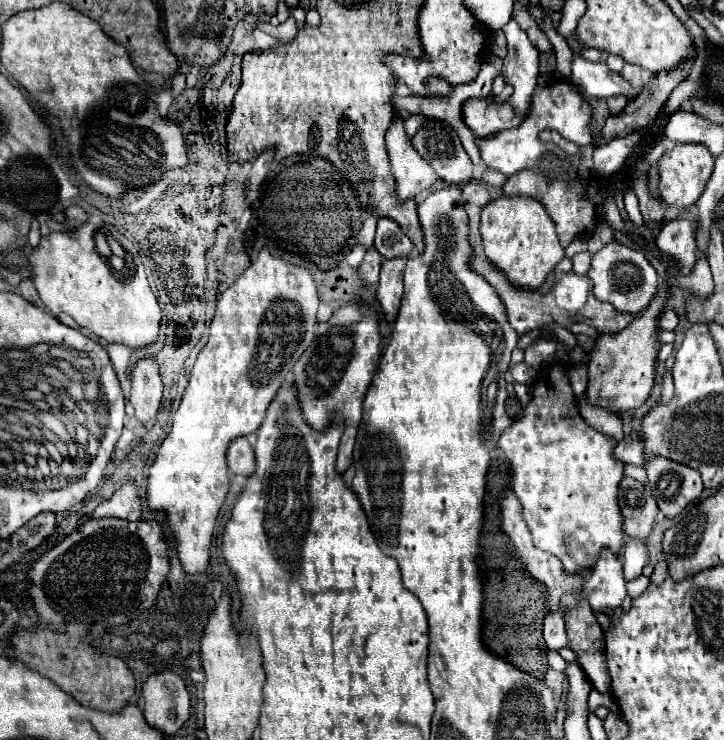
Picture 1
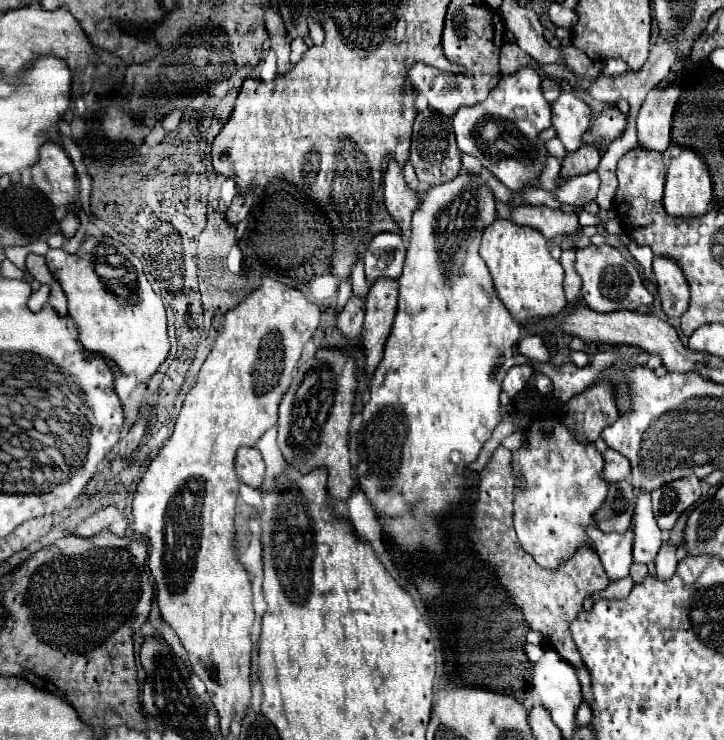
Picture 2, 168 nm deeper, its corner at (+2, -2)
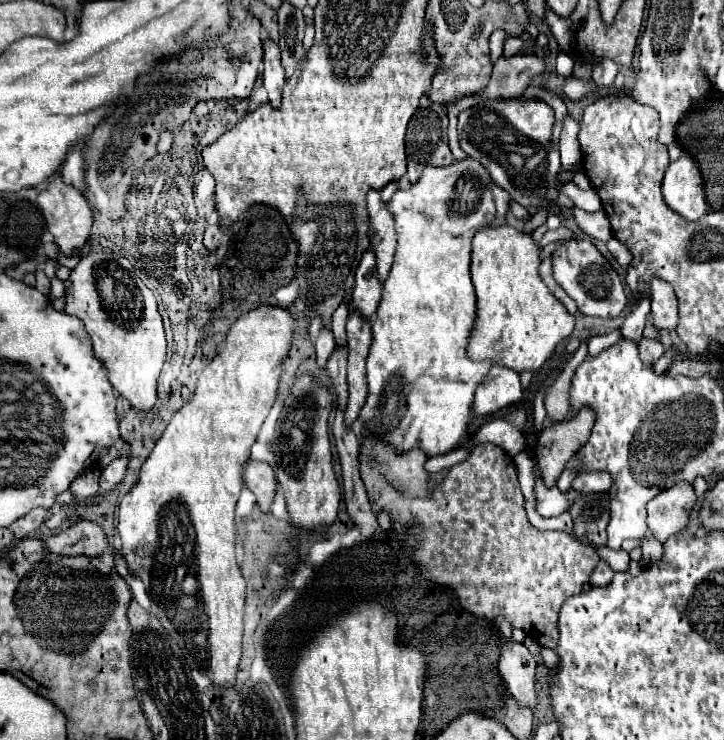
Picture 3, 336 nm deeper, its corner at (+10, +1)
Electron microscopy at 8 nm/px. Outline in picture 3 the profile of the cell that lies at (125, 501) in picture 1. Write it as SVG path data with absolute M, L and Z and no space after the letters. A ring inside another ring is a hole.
M80 520L68 530L62 530L46 540L50 552L76 556L76 554L102 554L108 548L108 536L96 522Z

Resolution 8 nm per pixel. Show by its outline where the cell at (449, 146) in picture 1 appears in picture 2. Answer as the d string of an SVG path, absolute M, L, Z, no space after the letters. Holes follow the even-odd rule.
M430 109L418 113L418 117L414 121L414 131L412 131L410 163L416 169L418 181L426 187L446 183L462 171L460 151L458 151L458 145L456 145L456 139L454 139L454 129L452 129L452 119L450 117L438 115L436 111L430 111Z

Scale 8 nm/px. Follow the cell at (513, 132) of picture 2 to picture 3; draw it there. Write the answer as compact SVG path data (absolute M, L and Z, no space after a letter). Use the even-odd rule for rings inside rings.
M508 98L508 100L480 100L476 106L460 112L458 138L460 148L474 160L478 160L504 188L512 200L530 208L538 208L546 202L556 204L558 196L558 148L552 146L554 110L538 98Z

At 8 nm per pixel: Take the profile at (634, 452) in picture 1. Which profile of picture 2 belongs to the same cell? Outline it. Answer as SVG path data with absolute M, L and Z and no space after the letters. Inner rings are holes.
M608 449L604 453L604 469L602 469L602 479L606 483L618 483L628 479L630 475L630 463L624 455L620 455L618 451Z

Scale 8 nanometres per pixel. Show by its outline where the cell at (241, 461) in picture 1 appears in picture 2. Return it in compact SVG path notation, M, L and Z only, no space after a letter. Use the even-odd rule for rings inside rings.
M254 447L238 449L236 473L242 483L264 491L264 471L266 471L266 465L264 465L264 459L258 449L254 449Z

